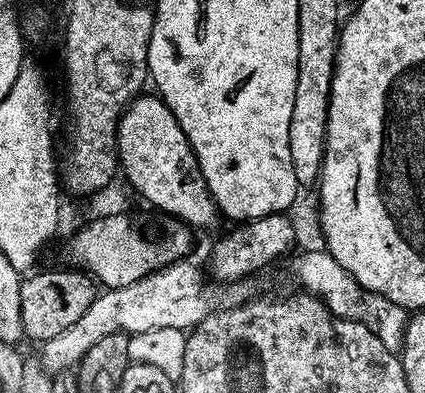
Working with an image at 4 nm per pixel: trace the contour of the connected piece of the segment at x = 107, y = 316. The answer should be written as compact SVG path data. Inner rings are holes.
M179 259L161 269L155 269L136 283L128 283L128 287L99 292L88 311L84 311L84 315L80 315L80 319L76 319L68 331L56 335L56 339L48 339L41 346L42 368L51 375L65 369L73 370L89 349L113 333L133 335L152 331L156 327L176 327L189 331L210 316L219 304L217 301L217 295L202 282L201 271L190 259Z

